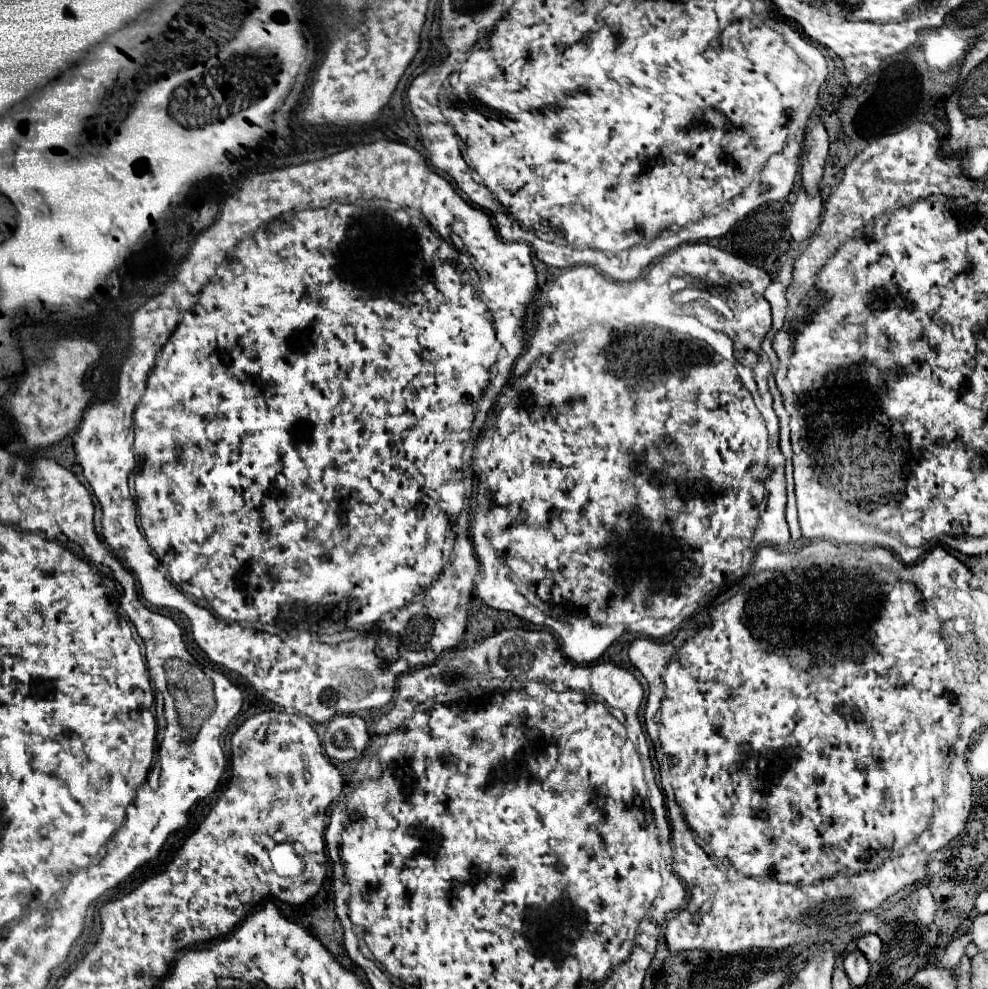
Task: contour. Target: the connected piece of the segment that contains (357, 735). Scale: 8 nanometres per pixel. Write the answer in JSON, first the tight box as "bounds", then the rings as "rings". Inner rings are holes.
{"bounds":[324,716,368,760],"rings":[[[334,716],[324,734],[324,752],[334,760],[354,760],[368,744],[368,728],[360,716]]]}

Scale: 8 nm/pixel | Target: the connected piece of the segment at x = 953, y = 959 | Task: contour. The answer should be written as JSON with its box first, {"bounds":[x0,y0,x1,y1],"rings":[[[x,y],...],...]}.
{"bounds":[936,934,970,968],"rings":[[[964,934],[960,938],[956,938],[944,952],[944,956],[940,958],[940,962],[936,966],[944,966],[944,968],[956,968],[960,958],[966,954],[966,946],[970,944],[970,934]]]}

